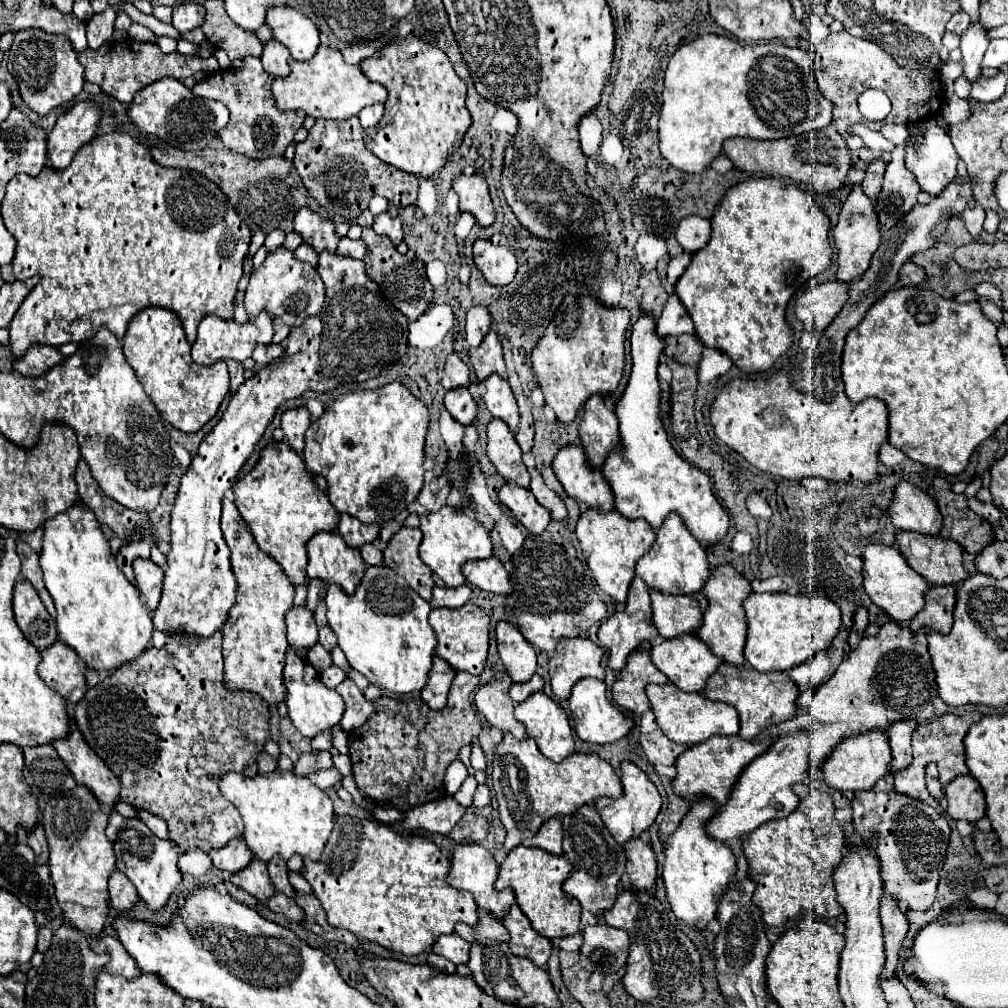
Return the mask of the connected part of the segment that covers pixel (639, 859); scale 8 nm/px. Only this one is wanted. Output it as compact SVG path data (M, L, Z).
M642 839L626 843L626 871L622 887L630 891L652 891L656 887L656 855Z

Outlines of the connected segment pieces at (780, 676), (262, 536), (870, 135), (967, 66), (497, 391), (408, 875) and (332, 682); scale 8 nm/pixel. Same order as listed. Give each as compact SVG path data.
M722 663L714 675L708 677L704 695L712 701L724 701L736 707L740 717L738 735L746 741L756 739L766 727L780 725L798 713L796 697L798 687L786 673L758 673L750 665L730 665Z
M286 441L268 445L260 453L260 459L254 465L254 469L236 481L232 491L236 495L234 503L242 519L250 527L258 547L278 561L278 565L282 567L282 571L294 587L306 585L306 543L312 539L312 535L320 531L334 533L338 529L340 515L330 505L326 493L316 487L300 455L294 449L290 449Z
M864 123L854 125L854 127L852 127L852 133L854 133L854 135L860 135L862 141L864 141L864 147L870 149L870 151L880 153L880 151L892 151L892 149L894 149L894 143L892 143L892 141L888 141L880 131L868 129Z
M980 23L970 25L962 33L962 45L960 45L962 63L964 63L962 75L968 79L970 85L974 85L982 77L982 53L986 51L988 43L990 43L988 33Z
M490 375L486 381L486 393L482 397L482 401L486 403L488 411L492 413L494 419L502 419L504 423L508 423L510 431L516 433L518 431L518 407L516 407L516 399L512 395L512 389L508 385L508 381L504 381L498 375Z
M350 817L338 819L320 861L304 859L300 873L312 885L314 895L322 903L332 927L346 929L358 939L378 943L404 955L420 955L428 951L440 935L454 933L456 923L466 923L472 927L478 923L478 907L474 905L470 893L452 889L446 883L450 859L444 857L436 845L418 835L396 835L388 825L374 819L362 819L362 823Z
M332 665L332 667L328 667L326 671L322 671L322 683L326 685L326 687L330 687L330 689L334 689L338 683L342 683L344 679L346 679L346 673L340 669L340 667L336 667L336 665Z

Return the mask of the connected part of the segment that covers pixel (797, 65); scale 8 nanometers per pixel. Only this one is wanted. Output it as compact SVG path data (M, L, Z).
M702 35L686 45L682 45L670 59L664 79L664 91L662 91L662 109L660 109L660 121L658 121L658 135L660 135L660 151L664 159L670 161L672 167L686 171L686 173L702 173L710 161L722 151L722 143L730 137L750 137L750 139L782 139L790 135L800 135L806 131L822 129L832 123L832 103L822 97L818 91L814 73L812 73L812 57L808 55L806 47L788 47L780 43L756 43L756 45L742 45L730 37L722 35Z

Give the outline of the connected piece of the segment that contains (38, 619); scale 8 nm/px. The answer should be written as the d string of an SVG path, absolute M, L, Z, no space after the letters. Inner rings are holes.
M26 579L18 581L14 587L12 609L20 631L36 649L42 651L58 641L54 619L48 615L36 589Z

